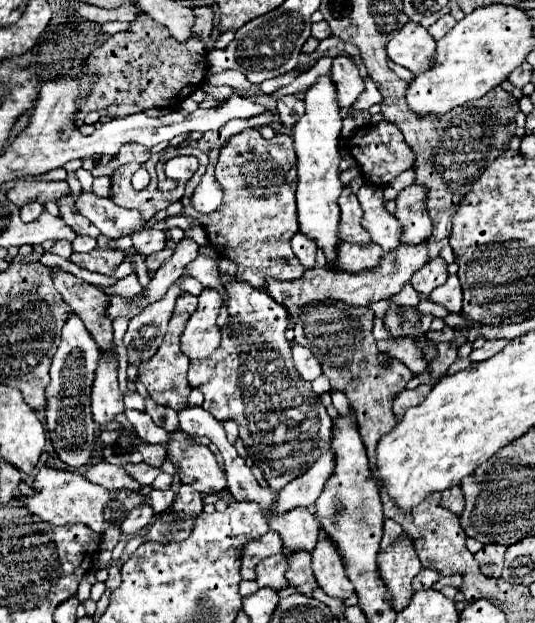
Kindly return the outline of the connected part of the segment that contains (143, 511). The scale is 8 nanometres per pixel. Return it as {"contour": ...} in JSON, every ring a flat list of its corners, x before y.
{"contour":[[141,505,129,513,129,517,121,523,121,533,123,535,141,535,145,527,153,521,153,509,149,505]]}

